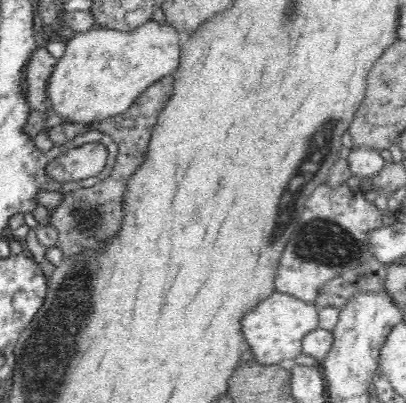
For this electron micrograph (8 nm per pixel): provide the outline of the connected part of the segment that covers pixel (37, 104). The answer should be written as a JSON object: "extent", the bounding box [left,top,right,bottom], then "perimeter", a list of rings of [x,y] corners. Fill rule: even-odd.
{"extent":[25,48,57,114],"perimeter":[[[37,48],[25,66],[28,104],[43,114],[48,114],[50,111],[46,97],[46,86],[57,61],[47,51],[47,48]]]}

